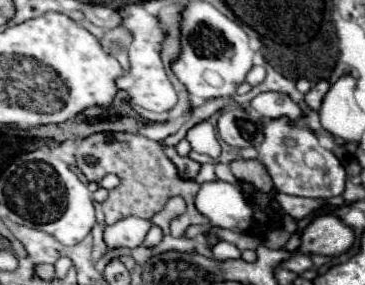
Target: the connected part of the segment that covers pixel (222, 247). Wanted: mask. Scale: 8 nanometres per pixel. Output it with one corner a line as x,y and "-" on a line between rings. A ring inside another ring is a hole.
219,241
219,243
213,247
213,255
215,255
215,259
219,259
219,261
223,261
223,259
239,259
239,257
241,257
241,251
239,251
235,245
227,243
227,241

